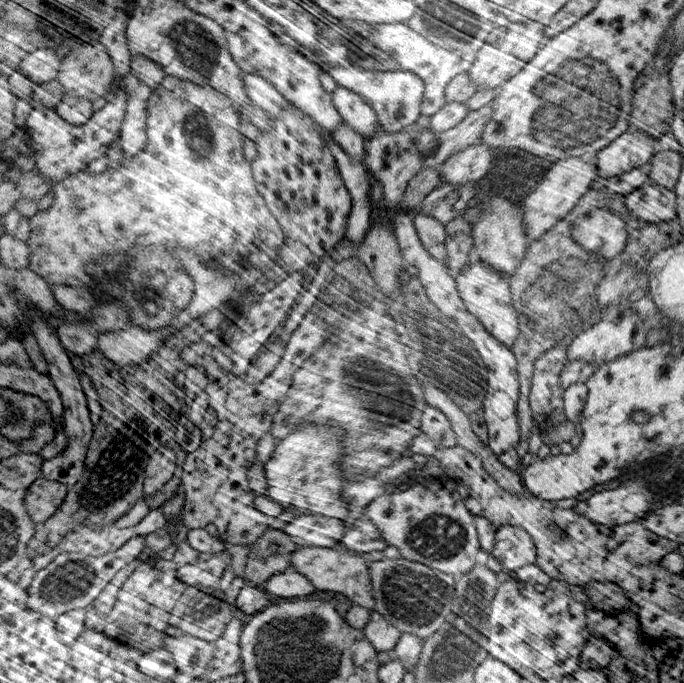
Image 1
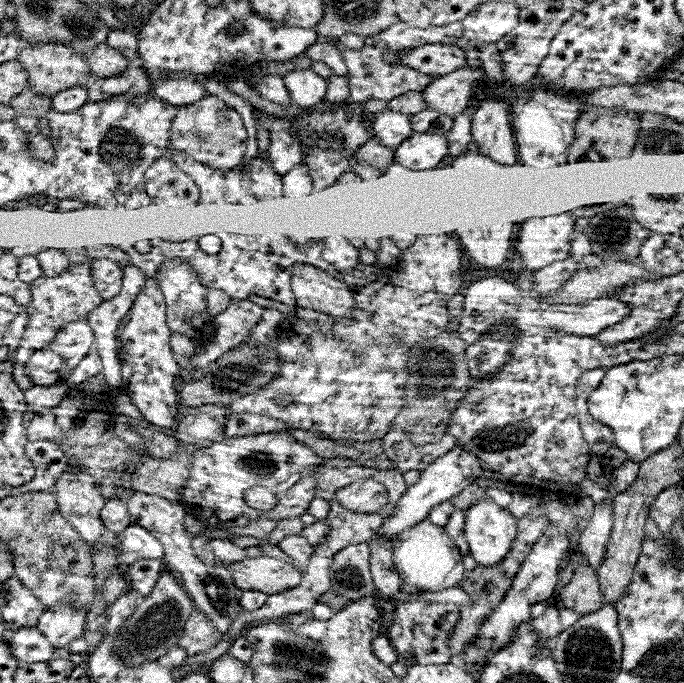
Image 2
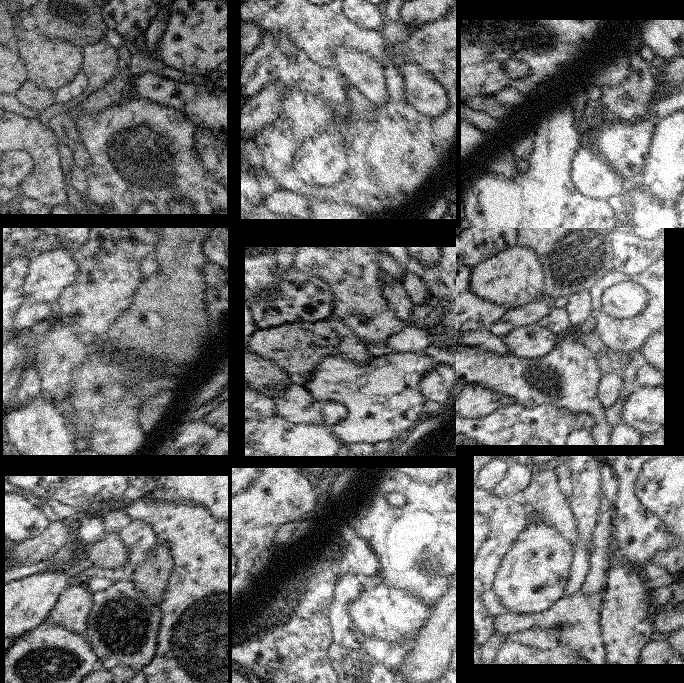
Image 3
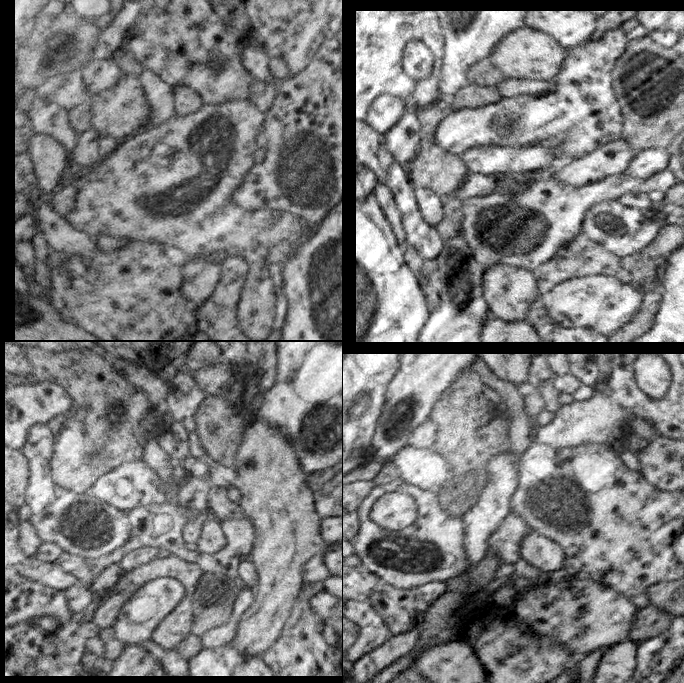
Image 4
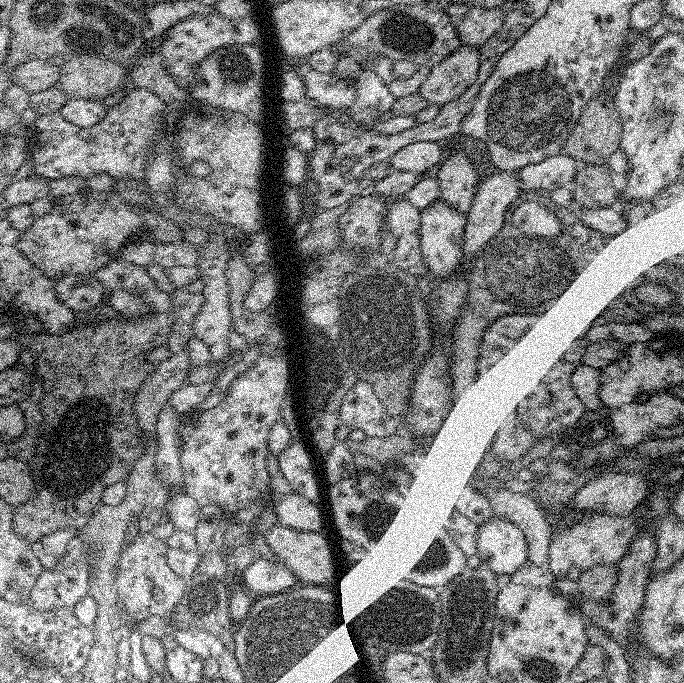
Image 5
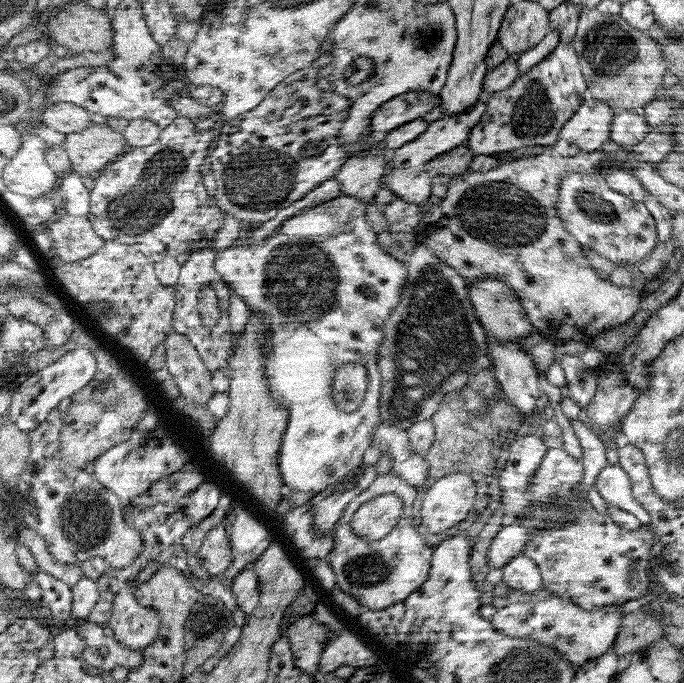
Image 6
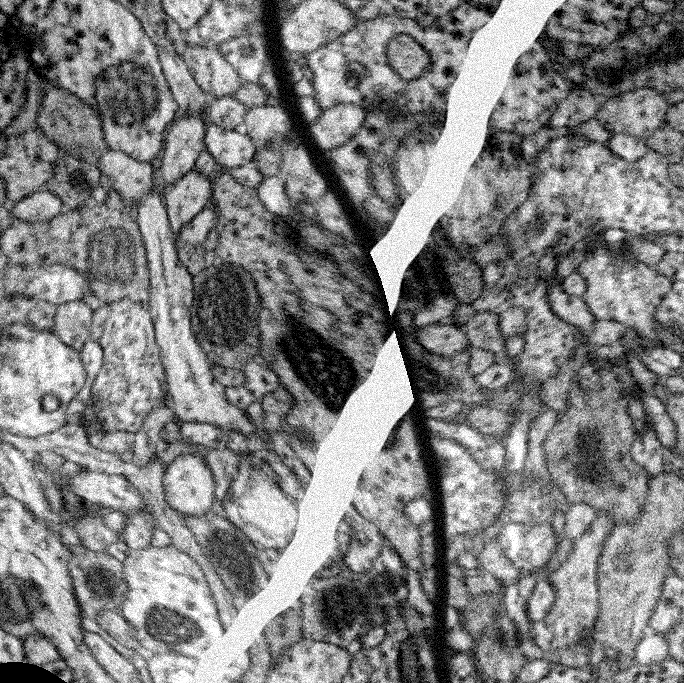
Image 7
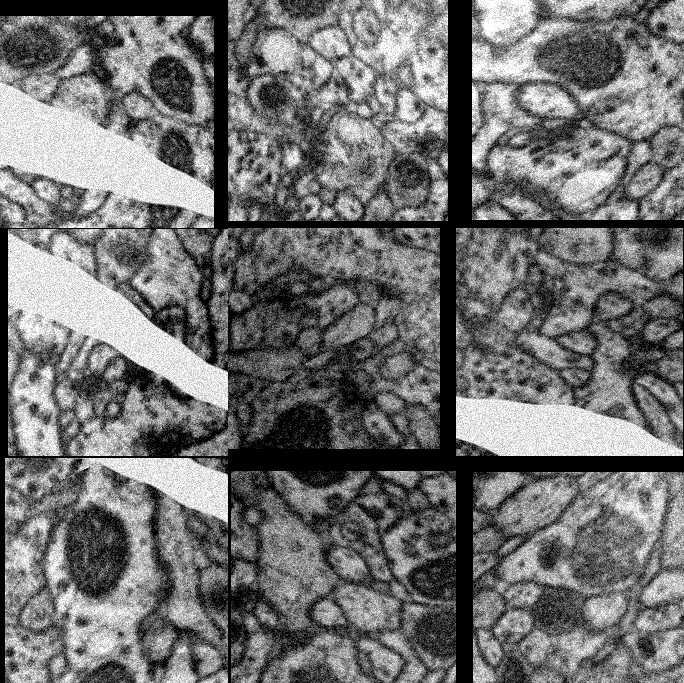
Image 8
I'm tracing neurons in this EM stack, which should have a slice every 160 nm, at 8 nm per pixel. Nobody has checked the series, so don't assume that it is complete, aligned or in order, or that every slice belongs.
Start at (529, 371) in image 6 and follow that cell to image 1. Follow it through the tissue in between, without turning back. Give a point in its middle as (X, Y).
(485, 294)

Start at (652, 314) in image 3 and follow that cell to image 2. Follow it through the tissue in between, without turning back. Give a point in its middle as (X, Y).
(379, 74)

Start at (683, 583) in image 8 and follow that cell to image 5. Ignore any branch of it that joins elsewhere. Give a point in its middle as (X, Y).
(551, 174)

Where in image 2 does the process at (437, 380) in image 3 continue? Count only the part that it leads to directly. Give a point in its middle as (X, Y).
(143, 575)

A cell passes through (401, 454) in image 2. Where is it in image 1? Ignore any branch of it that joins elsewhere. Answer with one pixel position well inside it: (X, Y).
(435, 425)

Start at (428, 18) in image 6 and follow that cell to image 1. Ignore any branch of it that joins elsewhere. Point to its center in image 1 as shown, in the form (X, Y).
(397, 47)

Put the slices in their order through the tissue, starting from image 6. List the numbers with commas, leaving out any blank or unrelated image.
6, 4, 8, 1, 5, 7, 2, 3

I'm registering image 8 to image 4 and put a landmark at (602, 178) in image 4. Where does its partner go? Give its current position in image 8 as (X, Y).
(632, 593)

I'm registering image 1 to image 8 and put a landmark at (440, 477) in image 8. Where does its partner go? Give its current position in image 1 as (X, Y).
(449, 442)

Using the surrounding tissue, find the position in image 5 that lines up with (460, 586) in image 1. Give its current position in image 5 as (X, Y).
(456, 601)

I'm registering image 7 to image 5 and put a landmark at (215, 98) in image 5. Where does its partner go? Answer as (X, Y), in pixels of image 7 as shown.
(494, 130)

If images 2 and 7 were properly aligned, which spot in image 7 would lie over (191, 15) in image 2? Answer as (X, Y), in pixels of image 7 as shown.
(450, 36)

